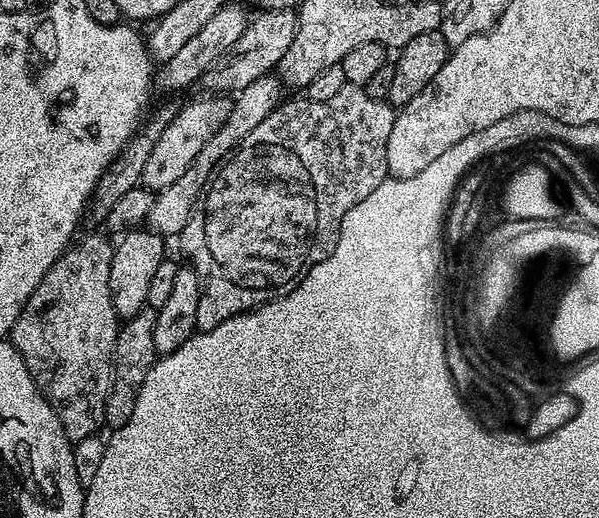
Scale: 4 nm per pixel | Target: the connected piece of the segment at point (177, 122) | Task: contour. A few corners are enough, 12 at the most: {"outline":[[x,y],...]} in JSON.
{"outline":[[205,94],[181,104],[151,146],[141,184],[171,186],[231,114]]}

